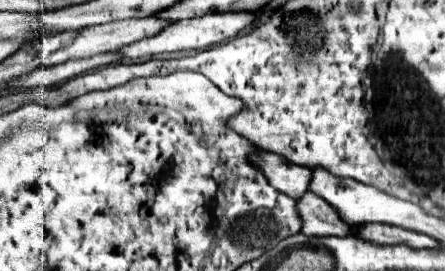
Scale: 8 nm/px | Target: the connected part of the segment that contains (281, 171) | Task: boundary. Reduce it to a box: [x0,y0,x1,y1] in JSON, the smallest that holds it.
[252,152,312,200]

